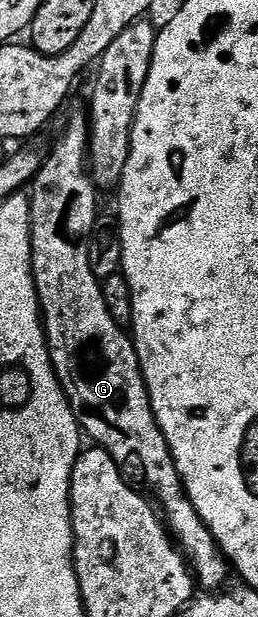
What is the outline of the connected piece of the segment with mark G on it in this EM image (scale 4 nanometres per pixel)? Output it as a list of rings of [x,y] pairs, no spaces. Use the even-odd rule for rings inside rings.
[[[86,115],[75,116],[68,122],[67,129],[60,134],[59,141],[52,146],[51,153],[46,153],[41,170],[29,185],[31,273],[39,295],[47,349],[51,352],[51,365],[55,377],[63,387],[67,401],[75,412],[75,417],[79,420],[80,429],[86,435],[88,432],[95,439],[92,441],[108,452],[128,477],[136,476],[147,483],[146,491],[153,497],[198,587],[203,590],[219,590],[224,587],[222,584],[227,580],[229,561],[183,489],[183,483],[177,474],[177,466],[173,462],[173,454],[169,450],[169,442],[165,442],[165,434],[161,434],[161,426],[157,426],[157,418],[153,414],[147,384],[143,381],[143,371],[137,358],[135,341],[125,331],[124,325],[118,324],[113,314],[109,314],[109,306],[105,306],[103,297],[103,285],[93,274],[93,266],[89,262],[91,235],[95,229],[95,222],[101,215],[98,194],[100,195],[97,185],[89,171],[89,120]]]

